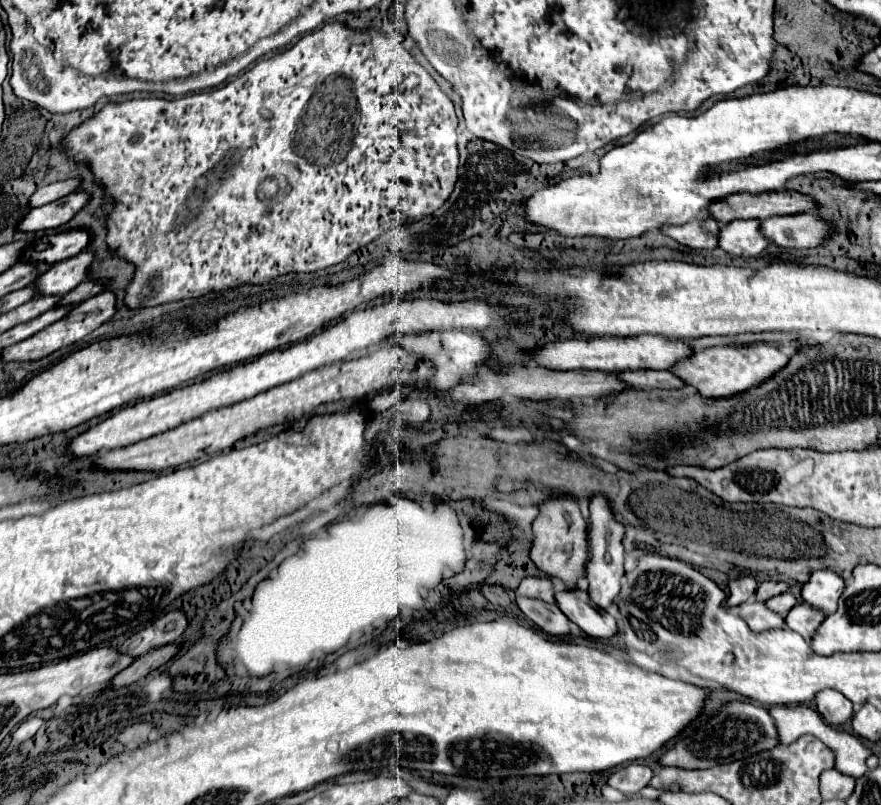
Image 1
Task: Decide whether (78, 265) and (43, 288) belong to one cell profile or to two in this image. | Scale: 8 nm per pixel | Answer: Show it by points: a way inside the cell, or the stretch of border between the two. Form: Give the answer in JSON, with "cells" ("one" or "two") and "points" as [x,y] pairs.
{"cells":"one","points":[[73,275],[52,288]]}

